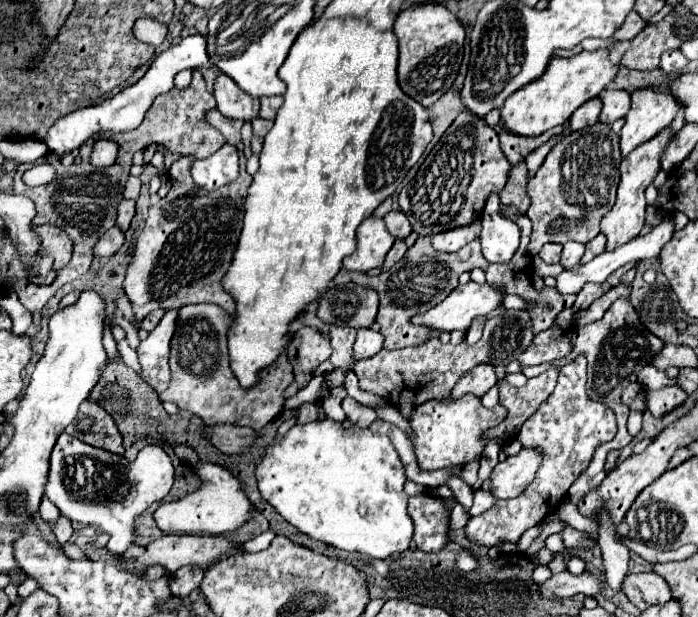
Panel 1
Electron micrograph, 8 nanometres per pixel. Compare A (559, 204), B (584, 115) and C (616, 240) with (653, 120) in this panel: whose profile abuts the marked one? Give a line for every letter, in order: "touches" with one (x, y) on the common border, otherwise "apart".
A: touches (619, 145)
B: apart
C: touches (647, 140)

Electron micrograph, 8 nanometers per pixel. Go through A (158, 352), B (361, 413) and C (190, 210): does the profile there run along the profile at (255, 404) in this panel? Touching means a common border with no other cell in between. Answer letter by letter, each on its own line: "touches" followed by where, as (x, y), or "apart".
A: touches (169, 353)
B: apart
C: touches (209, 303)

